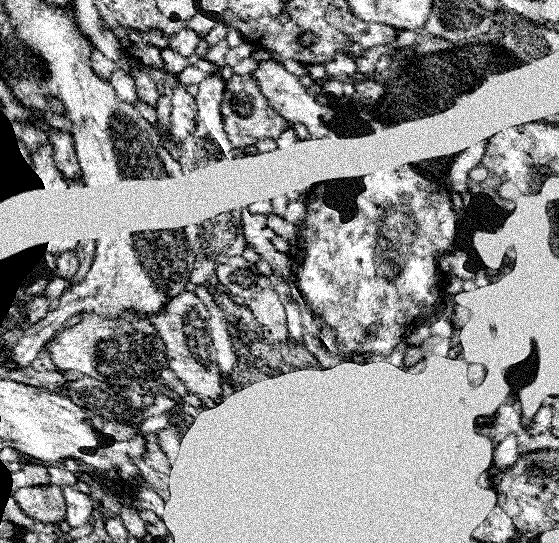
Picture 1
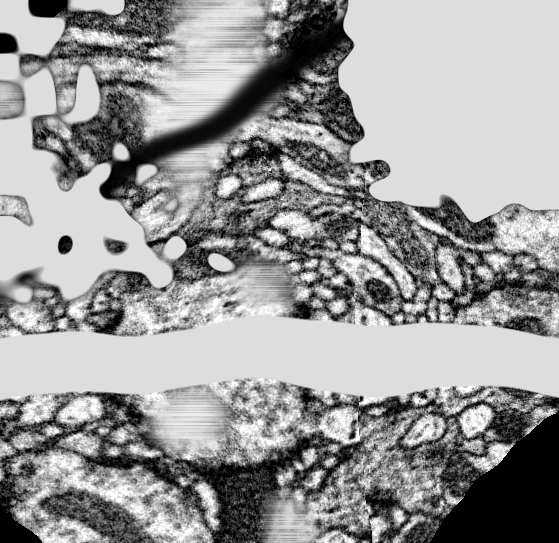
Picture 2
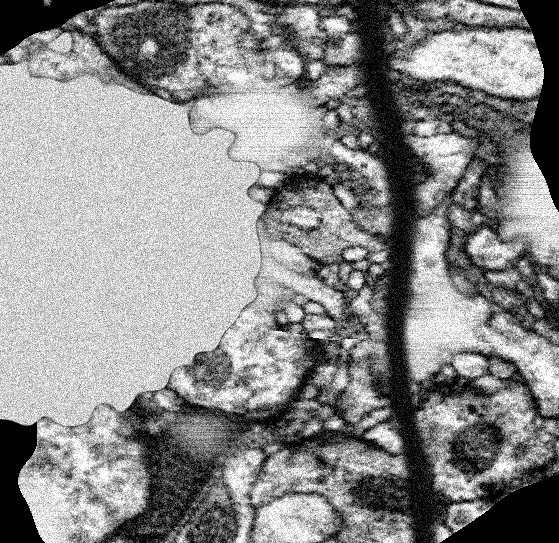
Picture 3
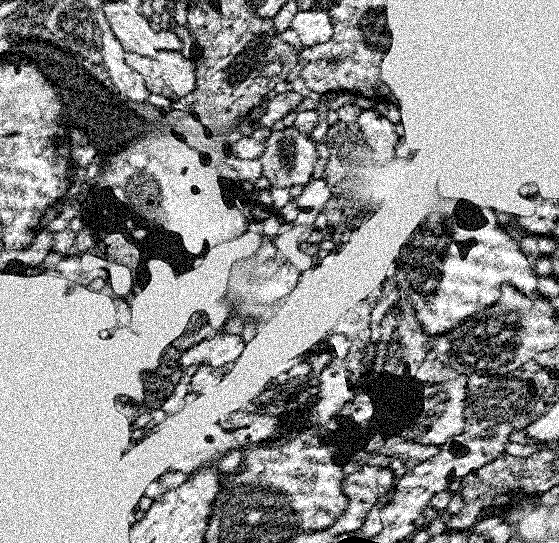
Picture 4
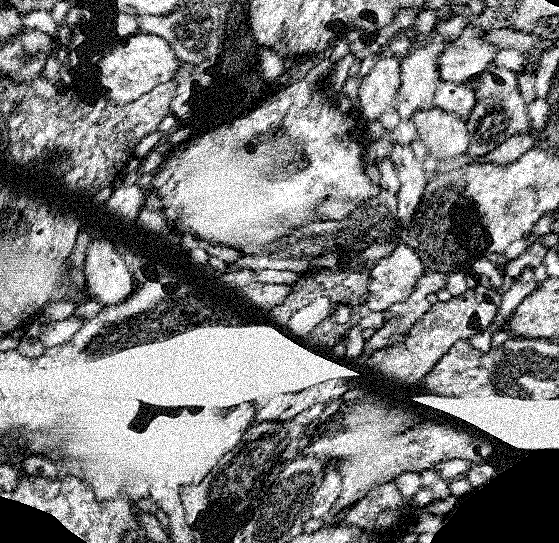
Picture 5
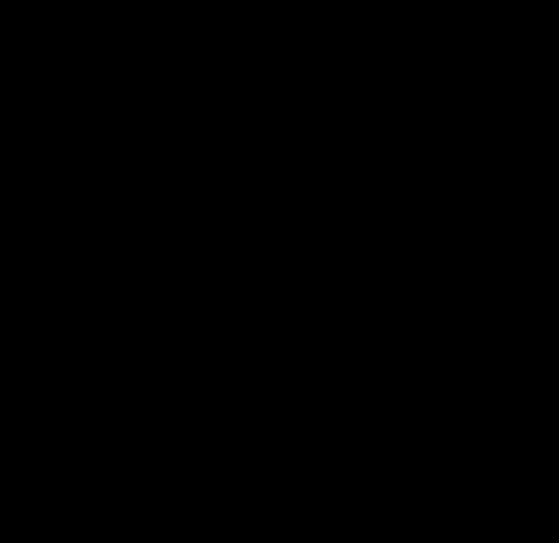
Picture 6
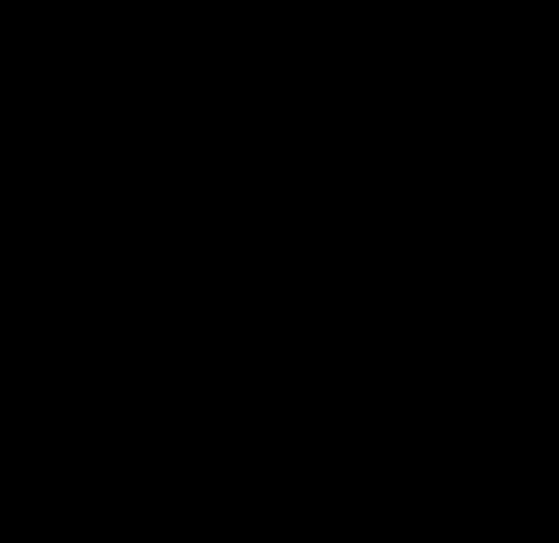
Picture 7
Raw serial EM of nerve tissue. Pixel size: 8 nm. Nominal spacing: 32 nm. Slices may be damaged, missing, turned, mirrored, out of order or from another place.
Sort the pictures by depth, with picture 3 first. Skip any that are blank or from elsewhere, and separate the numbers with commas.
3, 4, 5, 2, 1

